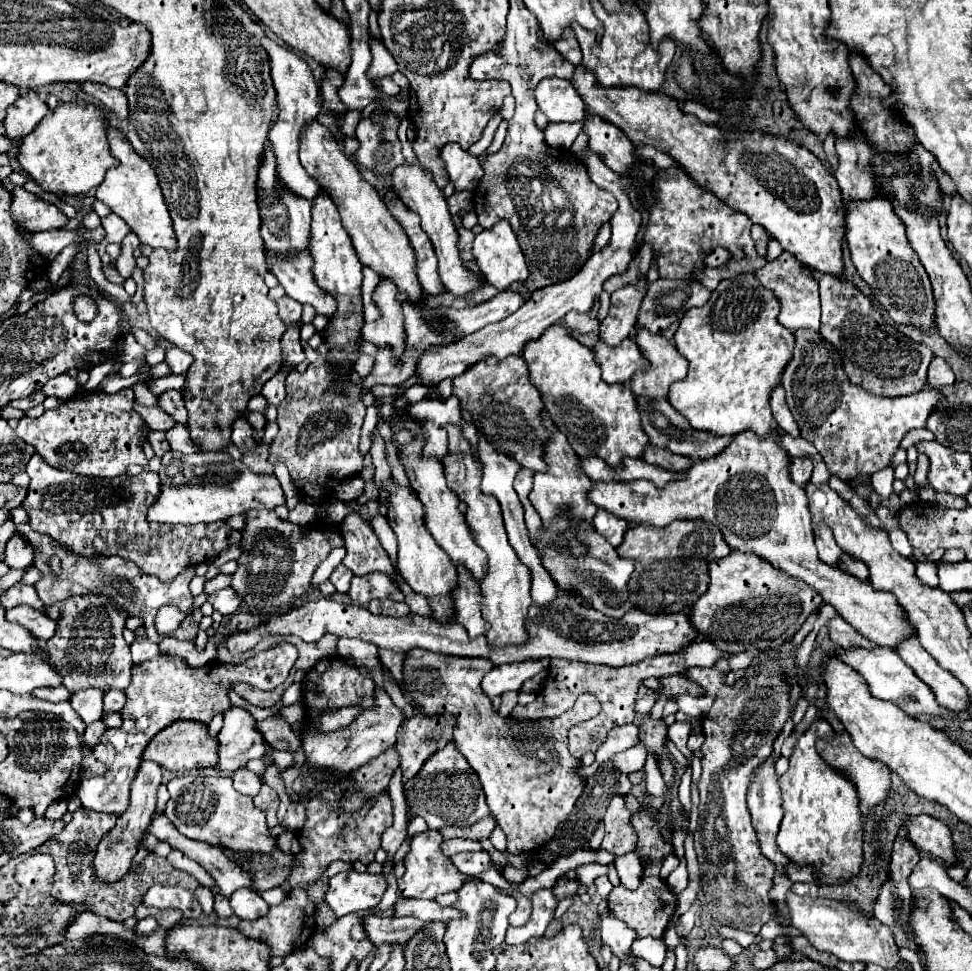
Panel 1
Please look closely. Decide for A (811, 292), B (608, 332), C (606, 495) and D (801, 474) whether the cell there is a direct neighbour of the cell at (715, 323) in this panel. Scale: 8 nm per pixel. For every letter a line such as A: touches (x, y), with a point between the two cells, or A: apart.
A: touches (778, 300)
B: apart
C: touches (765, 438)
D: touches (810, 463)

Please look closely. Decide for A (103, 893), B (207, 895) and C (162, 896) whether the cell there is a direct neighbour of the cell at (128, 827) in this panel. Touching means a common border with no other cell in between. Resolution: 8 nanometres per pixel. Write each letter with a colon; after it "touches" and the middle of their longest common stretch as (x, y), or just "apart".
A: touches (94, 857)
B: apart
C: apart

